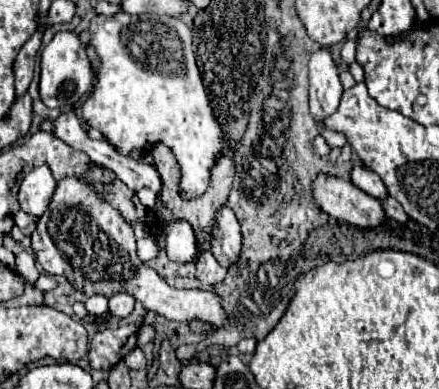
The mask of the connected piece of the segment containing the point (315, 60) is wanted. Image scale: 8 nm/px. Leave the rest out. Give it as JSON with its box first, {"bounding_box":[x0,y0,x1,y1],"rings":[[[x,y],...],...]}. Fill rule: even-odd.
{"bounding_box":[310,48,342,124],"rings":[[[320,48],[310,58],[310,114],[320,124],[340,106],[342,84],[328,48]]]}

